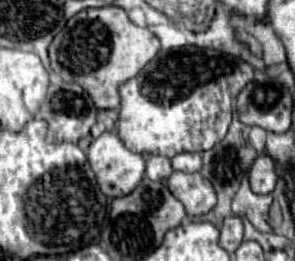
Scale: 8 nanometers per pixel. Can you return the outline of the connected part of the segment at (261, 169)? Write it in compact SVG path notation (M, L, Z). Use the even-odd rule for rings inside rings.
M270 155L258 157L250 167L250 185L256 193L270 193L276 187L276 163Z

